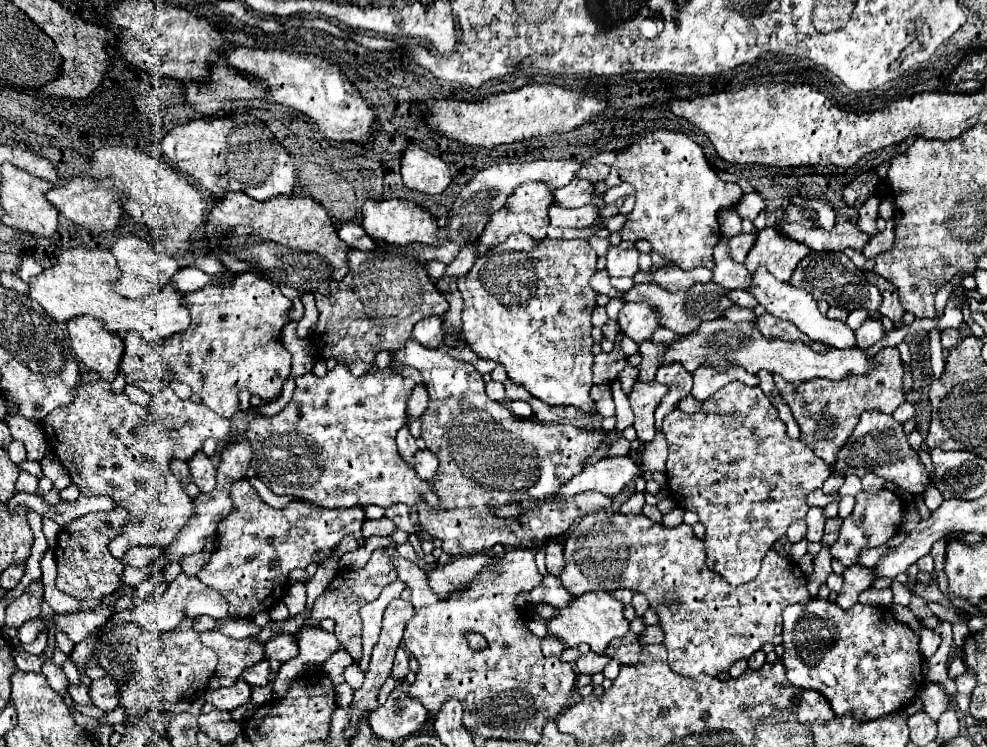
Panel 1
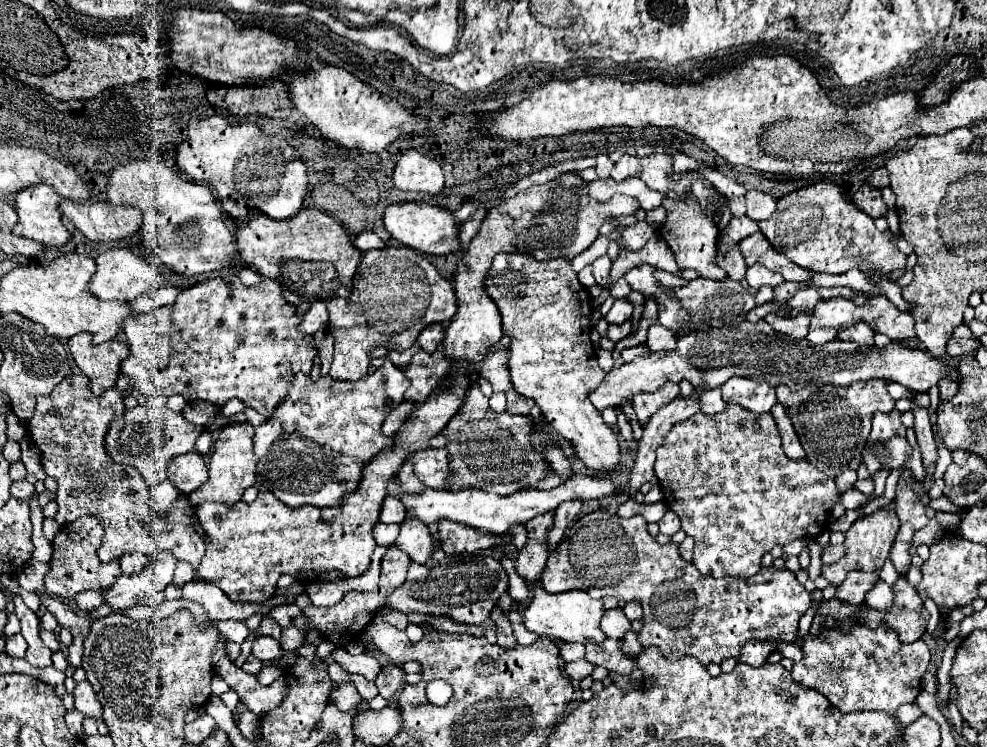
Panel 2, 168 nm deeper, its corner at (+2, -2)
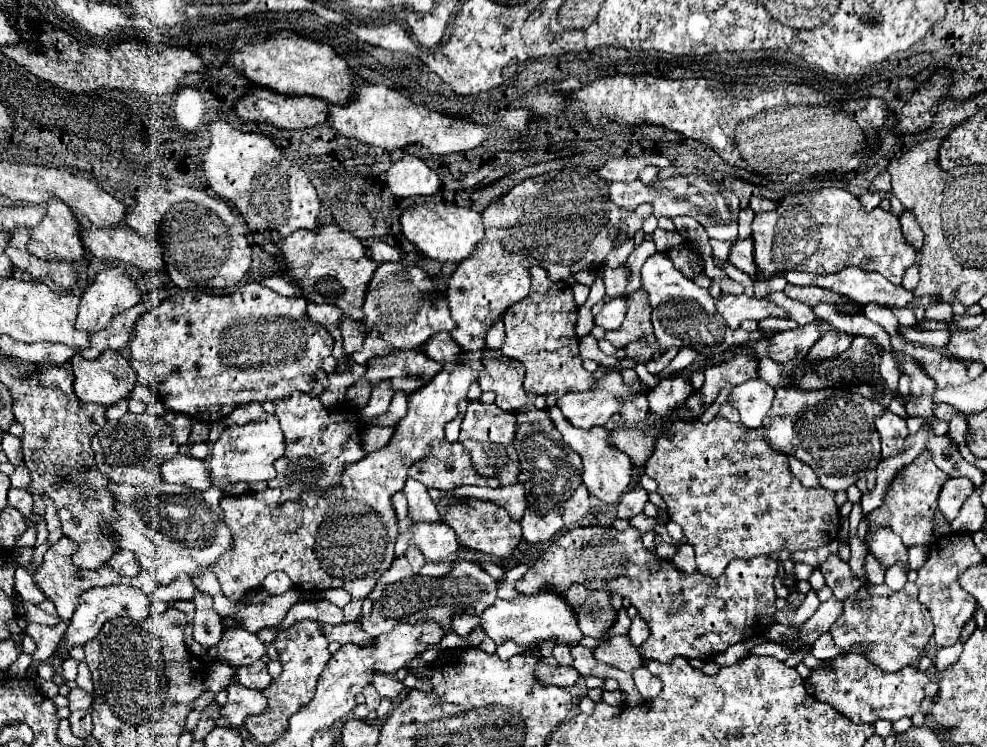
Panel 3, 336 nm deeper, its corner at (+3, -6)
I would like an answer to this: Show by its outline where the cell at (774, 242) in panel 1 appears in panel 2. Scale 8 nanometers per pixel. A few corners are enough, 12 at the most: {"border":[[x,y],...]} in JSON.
{"border":[[752,266],[746,282],[752,288],[778,286],[784,278],[764,266]]}

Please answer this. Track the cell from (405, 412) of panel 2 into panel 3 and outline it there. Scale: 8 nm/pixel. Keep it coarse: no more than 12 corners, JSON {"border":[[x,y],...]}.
{"border":[[369,426],[361,434],[365,454],[381,450],[393,426]]}

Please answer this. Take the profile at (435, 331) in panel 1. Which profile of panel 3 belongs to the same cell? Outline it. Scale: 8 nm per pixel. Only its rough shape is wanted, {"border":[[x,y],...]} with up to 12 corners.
{"border":[[449,332],[435,334],[423,346],[437,362],[461,362],[461,348]]}

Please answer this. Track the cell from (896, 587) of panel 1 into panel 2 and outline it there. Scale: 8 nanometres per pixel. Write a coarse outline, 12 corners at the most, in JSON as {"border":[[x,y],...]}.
{"border":[[890,556],[884,562],[880,576],[894,586],[900,574],[896,572]]}

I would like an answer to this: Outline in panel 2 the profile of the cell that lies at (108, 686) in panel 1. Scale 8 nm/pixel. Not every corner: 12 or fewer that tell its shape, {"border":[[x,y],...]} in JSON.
{"border":[[88,680],[76,684],[76,710],[102,718],[102,704]]}

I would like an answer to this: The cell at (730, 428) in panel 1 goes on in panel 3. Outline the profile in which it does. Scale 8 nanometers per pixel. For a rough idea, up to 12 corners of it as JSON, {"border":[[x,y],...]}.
{"border":[[677,422],[645,464],[697,570],[815,550],[833,492],[761,428]]}

